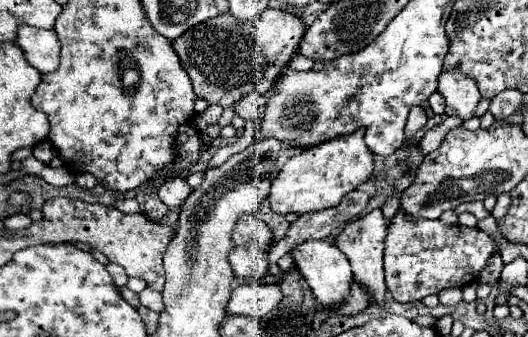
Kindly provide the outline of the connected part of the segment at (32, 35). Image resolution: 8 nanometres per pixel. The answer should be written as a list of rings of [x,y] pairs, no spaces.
[[[22,25],[16,43],[26,55],[26,61],[40,73],[52,73],[60,61],[60,41],[54,29],[36,29]]]

